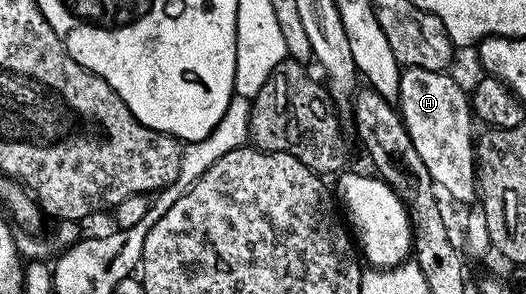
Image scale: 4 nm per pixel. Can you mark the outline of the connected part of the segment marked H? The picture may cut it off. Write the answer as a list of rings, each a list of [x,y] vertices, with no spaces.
[[[422,67],[405,68],[401,75],[400,100],[398,112],[404,120],[406,131],[414,143],[414,151],[426,163],[426,171],[430,171],[433,185],[444,189],[456,201],[472,203],[478,197],[478,178],[476,175],[476,150],[474,148],[474,133],[472,137],[472,107],[469,94],[454,78],[451,72],[426,71]]]

